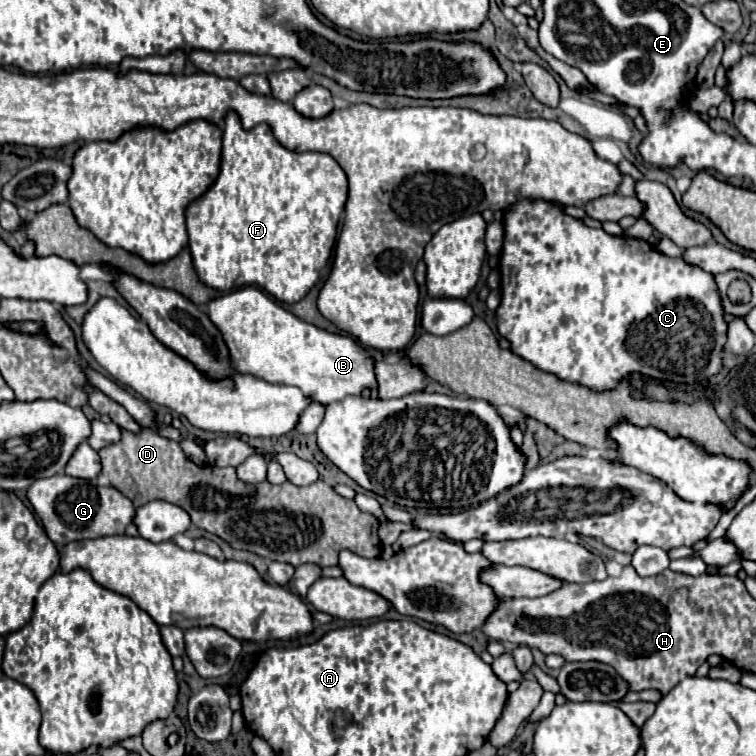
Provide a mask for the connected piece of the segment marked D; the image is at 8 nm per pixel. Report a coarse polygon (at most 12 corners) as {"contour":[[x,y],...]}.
{"contour":[[155,426],[99,452],[97,484],[165,500],[291,566],[381,554],[379,520],[327,482],[247,484]]}

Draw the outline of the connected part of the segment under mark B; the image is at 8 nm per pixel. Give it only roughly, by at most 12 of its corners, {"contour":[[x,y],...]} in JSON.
{"contour":[[259,288],[211,300],[241,374],[329,406],[377,388],[353,338]]}

